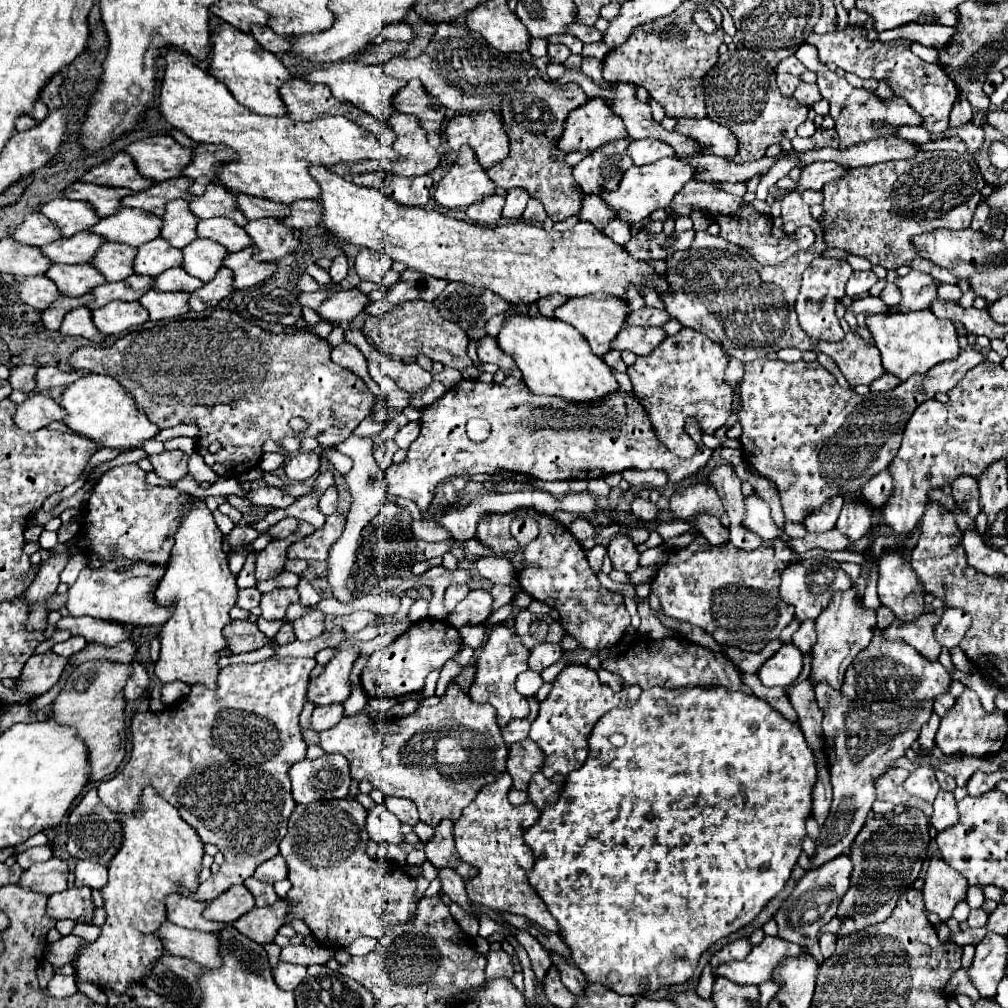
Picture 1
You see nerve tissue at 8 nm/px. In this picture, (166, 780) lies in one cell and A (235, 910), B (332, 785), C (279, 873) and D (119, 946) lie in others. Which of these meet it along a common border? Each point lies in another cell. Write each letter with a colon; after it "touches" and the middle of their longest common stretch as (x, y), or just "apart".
A: touches (225, 891)
B: touches (290, 779)
C: touches (262, 863)
D: touches (166, 800)

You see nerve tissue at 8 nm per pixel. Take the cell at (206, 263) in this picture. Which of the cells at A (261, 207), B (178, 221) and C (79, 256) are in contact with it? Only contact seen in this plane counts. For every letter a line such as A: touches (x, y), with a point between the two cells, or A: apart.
A: apart
B: touches (189, 244)
C: apart

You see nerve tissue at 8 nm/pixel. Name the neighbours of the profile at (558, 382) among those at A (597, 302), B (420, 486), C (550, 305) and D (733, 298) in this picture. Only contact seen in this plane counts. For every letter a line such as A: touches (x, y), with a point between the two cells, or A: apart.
A: touches (579, 333)
B: touches (563, 398)
C: touches (544, 315)
D: apart

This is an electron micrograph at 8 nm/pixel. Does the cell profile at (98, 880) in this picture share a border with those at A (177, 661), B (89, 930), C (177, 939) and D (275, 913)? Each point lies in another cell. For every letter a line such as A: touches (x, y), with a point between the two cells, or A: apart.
A: apart
B: apart
C: apart
D: apart

